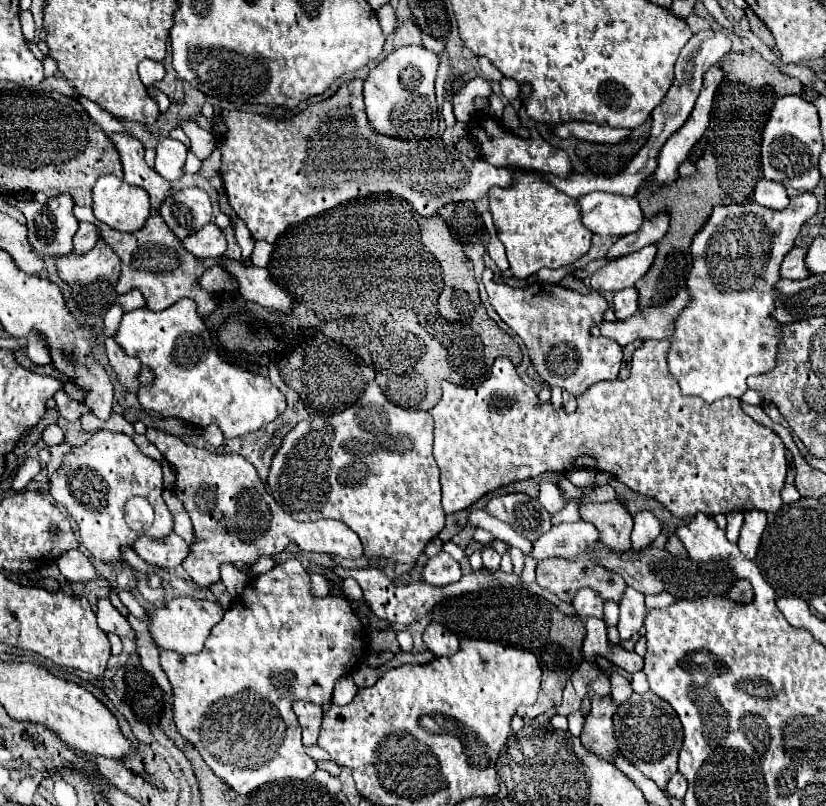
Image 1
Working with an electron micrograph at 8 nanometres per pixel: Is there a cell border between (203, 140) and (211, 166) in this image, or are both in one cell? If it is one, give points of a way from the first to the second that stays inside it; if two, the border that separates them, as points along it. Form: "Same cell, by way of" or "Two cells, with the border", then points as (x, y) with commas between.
Two cells, with the border (203, 161), (207, 160), (210, 157), (210, 154), (214, 149), (215, 136)

